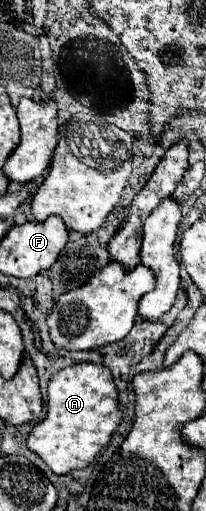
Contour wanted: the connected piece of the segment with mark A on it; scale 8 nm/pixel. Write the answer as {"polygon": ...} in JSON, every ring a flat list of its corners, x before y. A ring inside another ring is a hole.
{"polygon":[[80,362,56,372,56,376,50,380,48,414,40,424,32,428,28,436,28,448,36,452,52,468,54,474,66,474,76,468,86,468,98,456,98,452,110,442,110,436,116,432,120,422,122,422,122,412,118,406,118,390,110,368,94,362]]}

